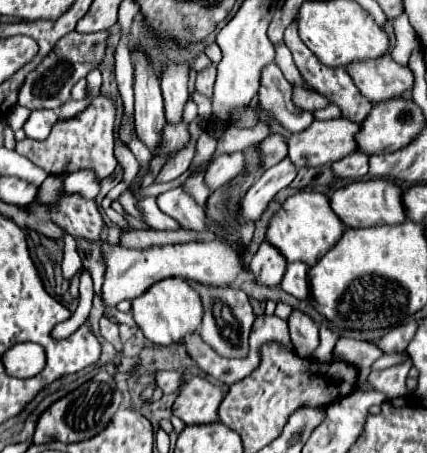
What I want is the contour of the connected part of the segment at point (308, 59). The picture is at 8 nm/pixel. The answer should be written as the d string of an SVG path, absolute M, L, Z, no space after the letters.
M292 22L288 28L286 28L286 34L284 34L284 44L290 48L292 56L294 56L294 62L300 70L300 74L304 76L304 80L316 88L318 94L326 96L332 104L336 104L340 110L342 110L342 116L352 120L352 122L358 122L358 120L364 120L368 116L368 112L372 110L372 104L358 92L358 88L354 86L352 78L348 76L348 72L344 68L330 68L330 66L324 66L320 64L320 60L308 50L308 46L300 40L298 36L298 30L296 30L296 22Z

